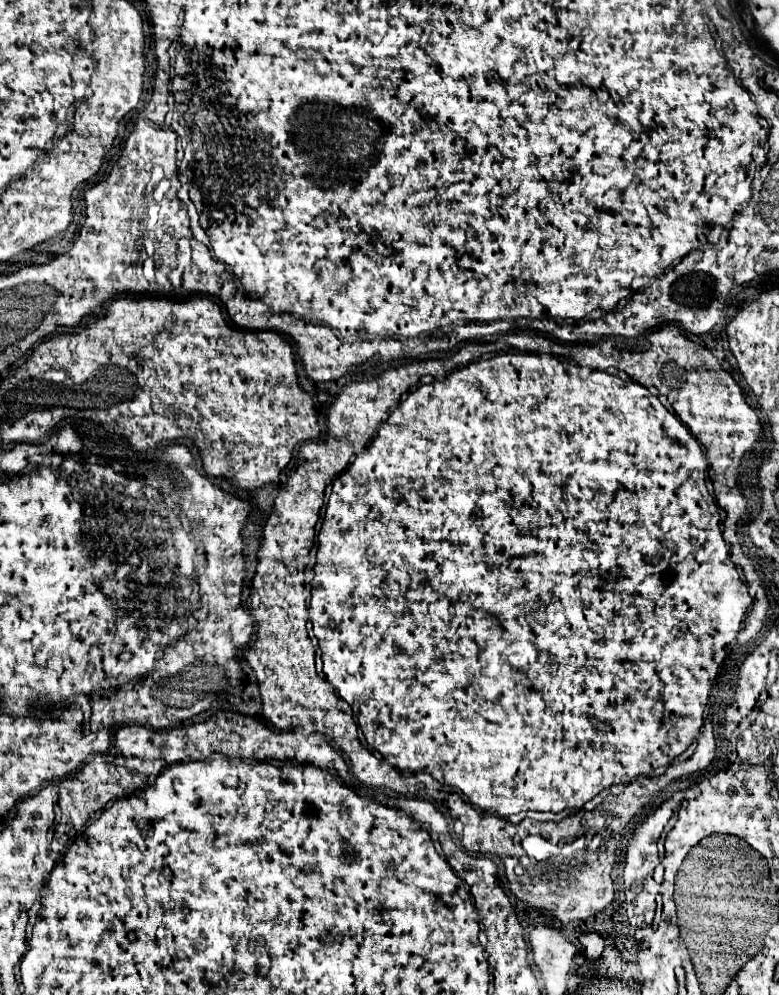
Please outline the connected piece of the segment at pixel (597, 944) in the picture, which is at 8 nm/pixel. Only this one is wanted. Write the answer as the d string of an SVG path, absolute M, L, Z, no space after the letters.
M589 932L589 934L581 934L579 942L585 946L585 952L587 952L587 962L581 970L589 970L597 962L597 958L601 956L601 952L605 948L605 940L603 940L603 936L599 936L595 932Z

